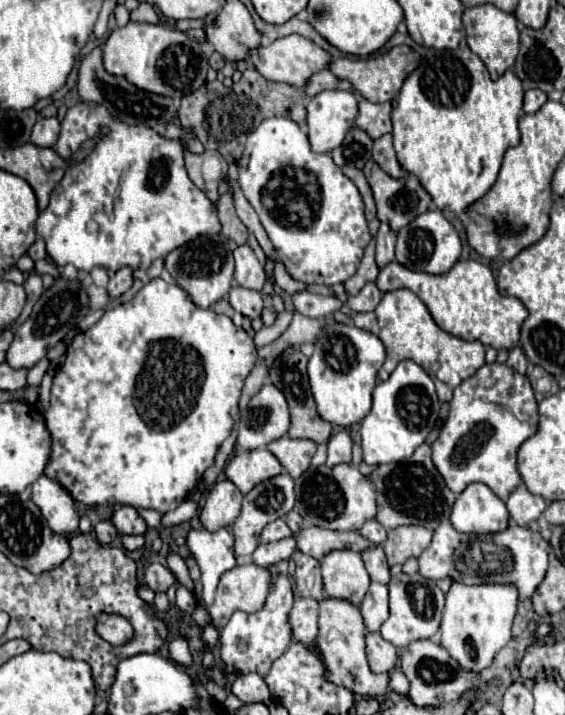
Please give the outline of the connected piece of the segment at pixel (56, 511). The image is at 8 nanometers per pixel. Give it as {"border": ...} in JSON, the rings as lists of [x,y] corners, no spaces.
{"border":[[[41,476],[33,484],[33,502],[39,506],[53,532],[61,532],[65,536],[77,532],[79,516],[73,508],[73,498],[65,488],[61,488],[61,484],[57,484],[57,480]]]}

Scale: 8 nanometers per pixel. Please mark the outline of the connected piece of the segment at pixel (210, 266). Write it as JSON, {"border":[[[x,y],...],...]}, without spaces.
{"border":[[[223,234],[199,236],[189,244],[173,250],[165,256],[165,268],[177,280],[177,284],[193,298],[199,308],[209,308],[227,296],[233,282],[233,252]]]}

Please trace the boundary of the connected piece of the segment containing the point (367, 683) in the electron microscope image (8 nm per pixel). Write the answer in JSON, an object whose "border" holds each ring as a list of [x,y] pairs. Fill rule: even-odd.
{"border":[[[337,598],[321,600],[317,644],[325,660],[325,666],[327,666],[327,678],[333,684],[345,686],[351,692],[367,696],[367,698],[379,698],[387,692],[389,674],[373,674],[367,666],[365,624],[363,624],[361,610],[355,604],[349,604],[349,600],[337,600]]]}

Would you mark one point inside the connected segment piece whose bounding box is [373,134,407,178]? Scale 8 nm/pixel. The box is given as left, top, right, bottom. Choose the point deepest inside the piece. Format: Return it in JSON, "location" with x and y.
{"location":[383,153]}

